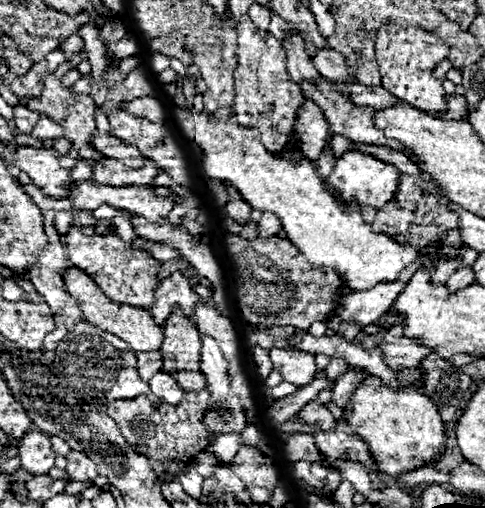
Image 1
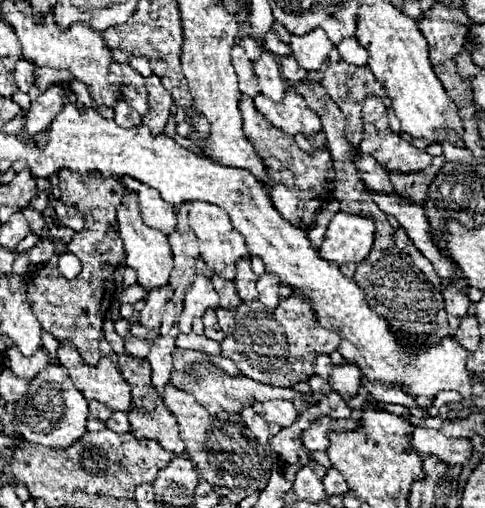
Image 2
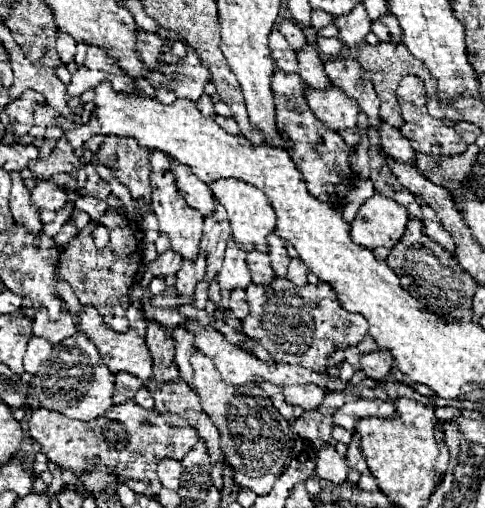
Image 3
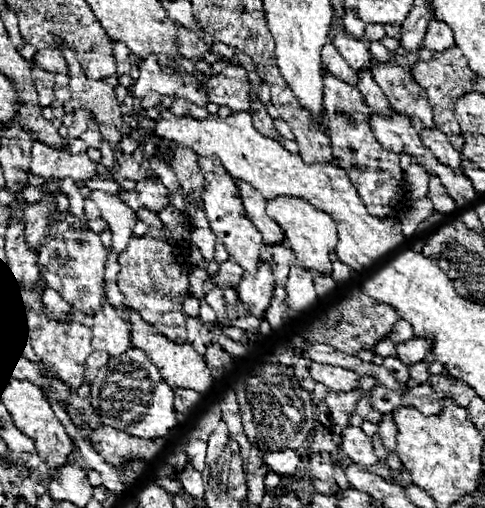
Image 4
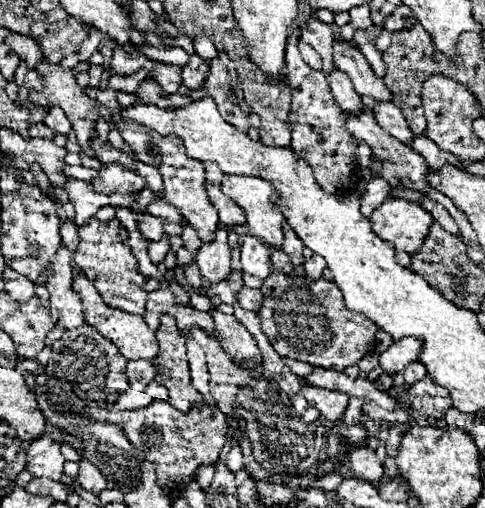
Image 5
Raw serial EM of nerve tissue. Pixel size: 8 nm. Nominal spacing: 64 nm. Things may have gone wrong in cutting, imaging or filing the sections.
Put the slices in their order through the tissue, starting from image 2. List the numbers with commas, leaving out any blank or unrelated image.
2, 3, 4, 5, 1

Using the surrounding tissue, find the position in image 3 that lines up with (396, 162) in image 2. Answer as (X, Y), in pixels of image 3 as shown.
(431, 146)

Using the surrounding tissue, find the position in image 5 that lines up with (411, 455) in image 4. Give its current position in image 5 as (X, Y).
(410, 467)

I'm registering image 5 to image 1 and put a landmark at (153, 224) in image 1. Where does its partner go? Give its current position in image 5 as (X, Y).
(147, 236)

